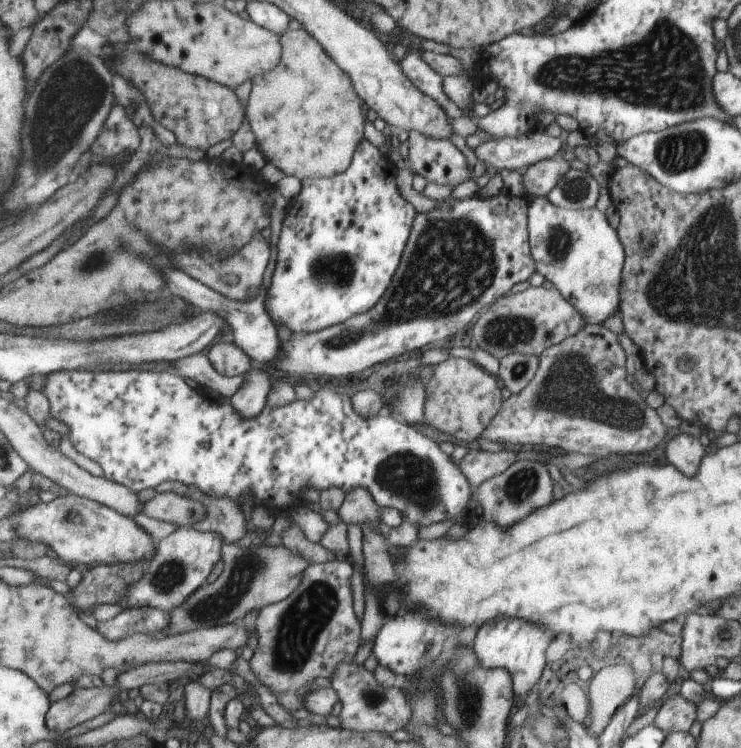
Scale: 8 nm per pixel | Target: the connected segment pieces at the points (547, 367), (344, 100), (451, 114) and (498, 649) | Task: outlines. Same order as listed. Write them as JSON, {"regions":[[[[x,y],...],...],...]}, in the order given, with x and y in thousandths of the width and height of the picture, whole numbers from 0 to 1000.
{"regions":[[[[791,433],[787,443],[779,444],[776,449],[769,449],[767,453],[758,455],[754,460],[748,460],[726,476],[726,489],[719,505],[711,511],[711,516],[702,525],[690,527],[684,533],[679,535],[673,543],[673,548],[668,556],[663,559],[655,575],[649,578],[648,584],[652,588],[663,588],[673,594],[717,594],[717,596],[752,596],[762,604],[781,604],[781,607],[792,607],[814,612],[822,607],[860,607],[860,604],[873,604],[881,596],[887,596],[892,591],[892,583],[897,580],[897,572],[892,575],[892,561],[887,559],[884,548],[879,548],[876,543],[870,543],[870,537],[865,535],[865,529],[854,521],[852,513],[846,513],[843,508],[843,492],[841,492],[841,468],[830,452],[830,447],[815,439],[812,434]]],[[[386,39],[378,48],[381,74],[372,90],[360,99],[340,106],[335,131],[335,160],[345,179],[345,197],[359,215],[366,218],[385,235],[401,241],[444,238],[457,234],[470,225],[474,206],[490,179],[490,136],[474,118],[472,103],[459,87],[439,72],[429,55],[414,48],[410,39]]],[[[552,70],[536,83],[536,88],[544,95],[544,102],[571,126],[579,128],[601,148],[606,158],[619,158],[622,150],[613,138],[609,138],[595,120],[595,106],[590,96],[582,94],[582,88],[571,86],[565,80],[564,70]]],[[[663,829],[663,834],[652,834],[645,840],[638,853],[637,869],[642,874],[644,882],[655,893],[682,893],[691,905],[692,926],[698,930],[709,928],[717,922],[717,917],[727,909],[730,896],[735,890],[733,872],[741,861],[741,848],[738,837],[725,837],[725,834],[709,834],[700,829]]]]}

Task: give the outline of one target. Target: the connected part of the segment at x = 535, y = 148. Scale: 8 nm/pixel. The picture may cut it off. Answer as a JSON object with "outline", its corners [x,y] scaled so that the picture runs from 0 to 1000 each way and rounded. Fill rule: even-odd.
{"outline":[[[725,175],[698,184],[656,184],[637,202],[653,222],[706,229],[729,214],[746,213],[760,197],[758,180]]]}

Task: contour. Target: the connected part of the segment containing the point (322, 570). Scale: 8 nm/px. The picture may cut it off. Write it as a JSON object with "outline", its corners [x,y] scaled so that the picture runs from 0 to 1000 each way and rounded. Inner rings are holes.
{"outline":[[[455,747],[417,755],[406,767],[404,783],[385,802],[363,807],[355,818],[348,820],[344,829],[348,862],[336,889],[347,909],[362,918],[363,925],[371,930],[397,929],[404,920],[409,920],[422,909],[429,912],[444,909],[462,886],[476,882],[476,874],[484,864],[484,832],[479,829],[474,816],[474,794],[471,794],[474,765],[476,762],[468,751],[455,751]]]}

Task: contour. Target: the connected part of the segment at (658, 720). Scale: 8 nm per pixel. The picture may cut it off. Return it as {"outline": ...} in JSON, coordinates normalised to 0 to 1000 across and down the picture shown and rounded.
{"outline":[[[910,928],[899,934],[880,963],[881,971],[897,979],[927,979],[938,963],[939,943],[919,929]]]}

